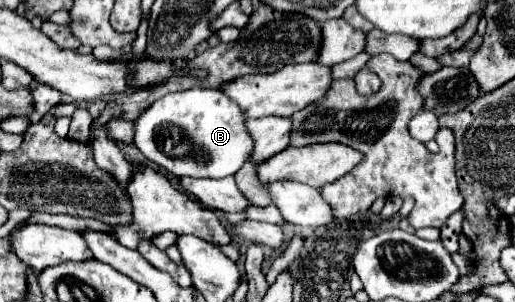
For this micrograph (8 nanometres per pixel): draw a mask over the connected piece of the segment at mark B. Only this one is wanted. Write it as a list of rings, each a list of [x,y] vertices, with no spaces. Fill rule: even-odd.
[[[189,88],[167,94],[153,102],[135,120],[135,146],[147,160],[153,160],[177,178],[225,178],[233,176],[253,152],[253,138],[245,130],[245,116],[237,102],[211,88]],[[183,138],[193,142],[191,154],[185,158],[171,158],[165,146],[177,146]]]

